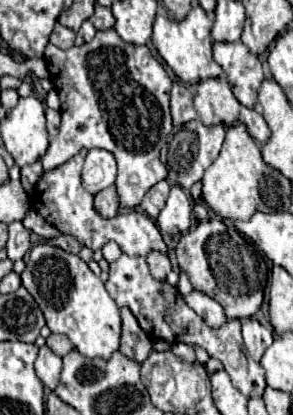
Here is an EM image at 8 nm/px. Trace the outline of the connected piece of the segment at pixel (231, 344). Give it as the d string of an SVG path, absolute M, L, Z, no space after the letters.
M122 254L114 264L110 264L110 278L106 282L108 294L116 300L118 306L128 306L132 314L136 316L142 330L152 338L162 338L168 342L184 342L188 346L198 344L202 346L212 358L218 358L224 364L224 370L228 372L232 384L246 396L246 398L258 398L264 394L266 380L264 370L258 362L254 362L244 346L242 346L242 334L240 334L240 322L228 320L226 326L214 330L206 326L206 322L190 308L186 306L184 298L178 294L176 288L168 286L166 282L156 282L150 272L144 258L132 258Z

